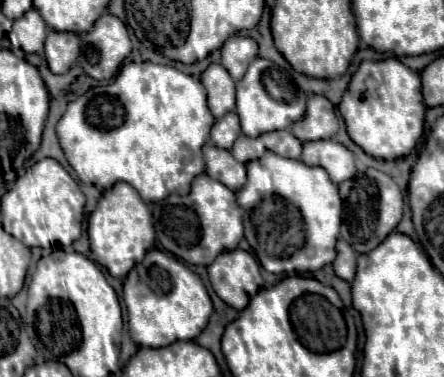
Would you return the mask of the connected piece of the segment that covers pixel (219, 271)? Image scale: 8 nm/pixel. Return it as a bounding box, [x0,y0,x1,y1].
[209,249,259,311]

